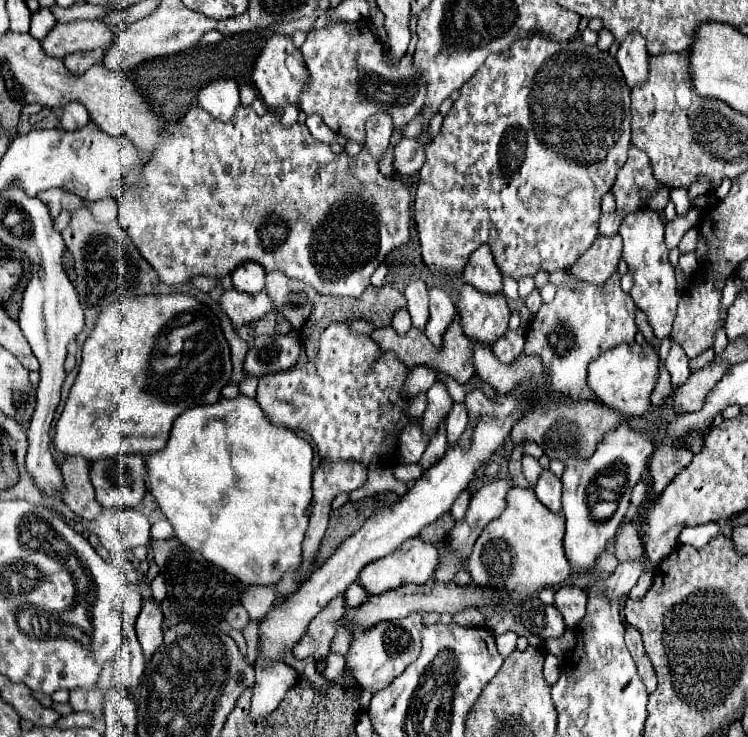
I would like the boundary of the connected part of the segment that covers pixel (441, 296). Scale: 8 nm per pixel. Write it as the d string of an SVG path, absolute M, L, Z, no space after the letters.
M434 287L430 289L430 321L426 325L426 337L436 345L436 349L442 347L442 337L452 319L456 317L456 305L448 291Z

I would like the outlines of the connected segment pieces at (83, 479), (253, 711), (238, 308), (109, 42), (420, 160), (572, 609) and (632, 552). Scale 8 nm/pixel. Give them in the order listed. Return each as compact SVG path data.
M66 457L60 463L60 471L64 477L64 497L66 503L76 515L84 519L98 519L102 507L94 499L94 489L88 479L88 461L84 457Z
M272 663L272 667L258 667L250 705L250 721L264 719L264 715L272 713L284 697L284 691L288 691L288 687L296 683L296 677L298 673L284 663Z
M230 289L222 297L222 309L226 311L234 327L242 327L246 323L252 323L264 317L268 311L274 309L274 305L272 305L272 299L268 299L268 293L264 291L256 295L248 295L248 293Z
M70 21L58 23L42 41L44 53L50 57L64 57L76 51L102 47L108 51L116 41L114 29L102 21Z
M402 139L394 147L394 169L402 175L414 175L424 165L424 147L420 147L418 139Z
M560 587L556 591L554 607L560 611L566 625L574 629L586 613L586 601L588 601L588 595L578 587Z
M632 521L622 523L622 527L620 527L618 535L616 535L614 547L616 547L614 555L616 555L618 561L636 561L636 557L640 557L644 553L642 541L640 541Z

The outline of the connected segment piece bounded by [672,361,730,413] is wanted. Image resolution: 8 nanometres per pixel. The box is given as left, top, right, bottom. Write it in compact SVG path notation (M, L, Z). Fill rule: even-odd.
M708 363L698 371L692 371L688 381L680 387L674 389L672 401L674 401L674 411L676 413L688 413L688 411L698 411L704 405L704 399L708 391L716 385L716 381L722 379L722 375L728 371L730 365L724 363Z

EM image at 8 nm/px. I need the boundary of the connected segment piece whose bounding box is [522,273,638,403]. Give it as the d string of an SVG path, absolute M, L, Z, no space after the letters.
M614 273L604 285L590 285L582 281L574 281L574 287L558 287L558 293L550 305L542 305L536 313L536 317L530 321L530 327L526 331L526 345L524 345L524 355L536 355L542 359L544 373L548 375L550 391L556 391L564 395L568 401L598 401L598 397L590 391L586 383L586 367L590 361L600 357L604 351L620 345L620 343L632 343L634 335L638 331L634 323L634 311L636 305L628 293L620 289L620 275Z

